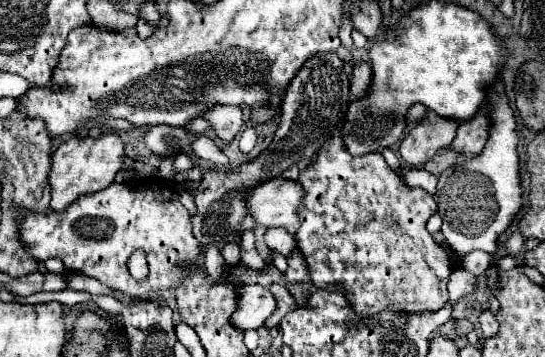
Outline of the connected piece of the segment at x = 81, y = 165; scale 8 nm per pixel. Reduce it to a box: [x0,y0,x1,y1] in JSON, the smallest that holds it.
[49,133,125,211]

